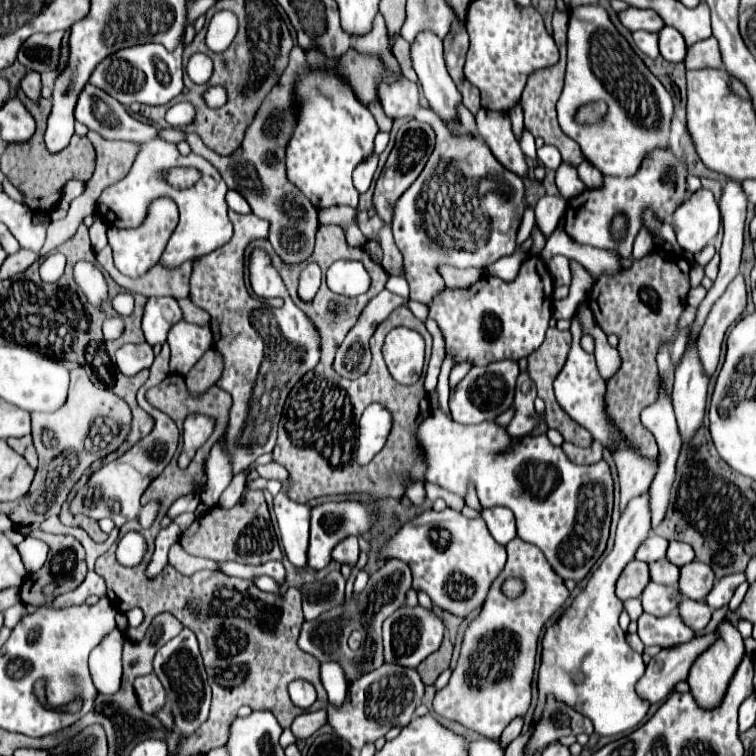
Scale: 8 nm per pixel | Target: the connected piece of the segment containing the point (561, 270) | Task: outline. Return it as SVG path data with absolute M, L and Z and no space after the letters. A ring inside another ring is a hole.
M555 257L549 262L548 270L554 286L571 285L571 271L567 257Z

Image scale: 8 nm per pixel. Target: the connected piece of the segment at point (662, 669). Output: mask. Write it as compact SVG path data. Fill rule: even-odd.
M713 631L707 635L695 637L689 643L661 649L649 661L645 675L637 683L637 693L641 693L641 697L645 697L651 703L665 701L669 693L673 693L679 681L687 681L689 669L693 667L695 659L701 653L705 653L717 639L719 639L719 633Z

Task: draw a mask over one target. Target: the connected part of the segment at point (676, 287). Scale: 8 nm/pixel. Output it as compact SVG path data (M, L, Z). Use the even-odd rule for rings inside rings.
M653 249L641 261L635 261L631 269L623 269L617 277L601 277L595 283L595 301L591 301L593 315L605 333L619 337L619 353L623 365L617 375L607 381L607 405L609 415L623 433L639 445L641 453L657 457L657 441L649 429L643 427L639 413L653 405L659 395L659 371L655 355L663 345L671 345L677 335L679 317L685 311L689 295L689 263L685 257L671 251Z

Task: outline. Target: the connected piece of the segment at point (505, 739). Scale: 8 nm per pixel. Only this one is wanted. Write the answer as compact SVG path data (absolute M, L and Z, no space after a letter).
M515 717L511 723L509 723L509 727L503 731L503 735L501 735L501 745L509 745L515 737L519 737L521 735L521 731L523 731L523 717Z

